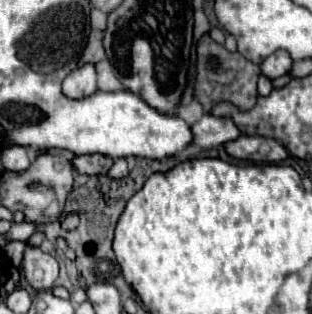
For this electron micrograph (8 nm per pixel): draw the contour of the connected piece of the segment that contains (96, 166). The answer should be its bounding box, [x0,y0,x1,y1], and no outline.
[73,154,113,176]

